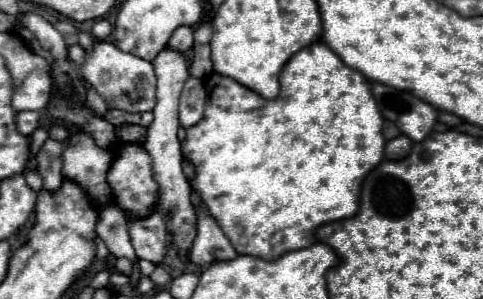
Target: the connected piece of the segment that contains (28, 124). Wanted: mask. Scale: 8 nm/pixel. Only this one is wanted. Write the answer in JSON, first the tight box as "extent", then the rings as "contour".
{"extent":[16,112,40,136],"contour":[[[18,112],[16,114],[16,126],[18,132],[24,136],[30,136],[40,126],[40,112]]]}

